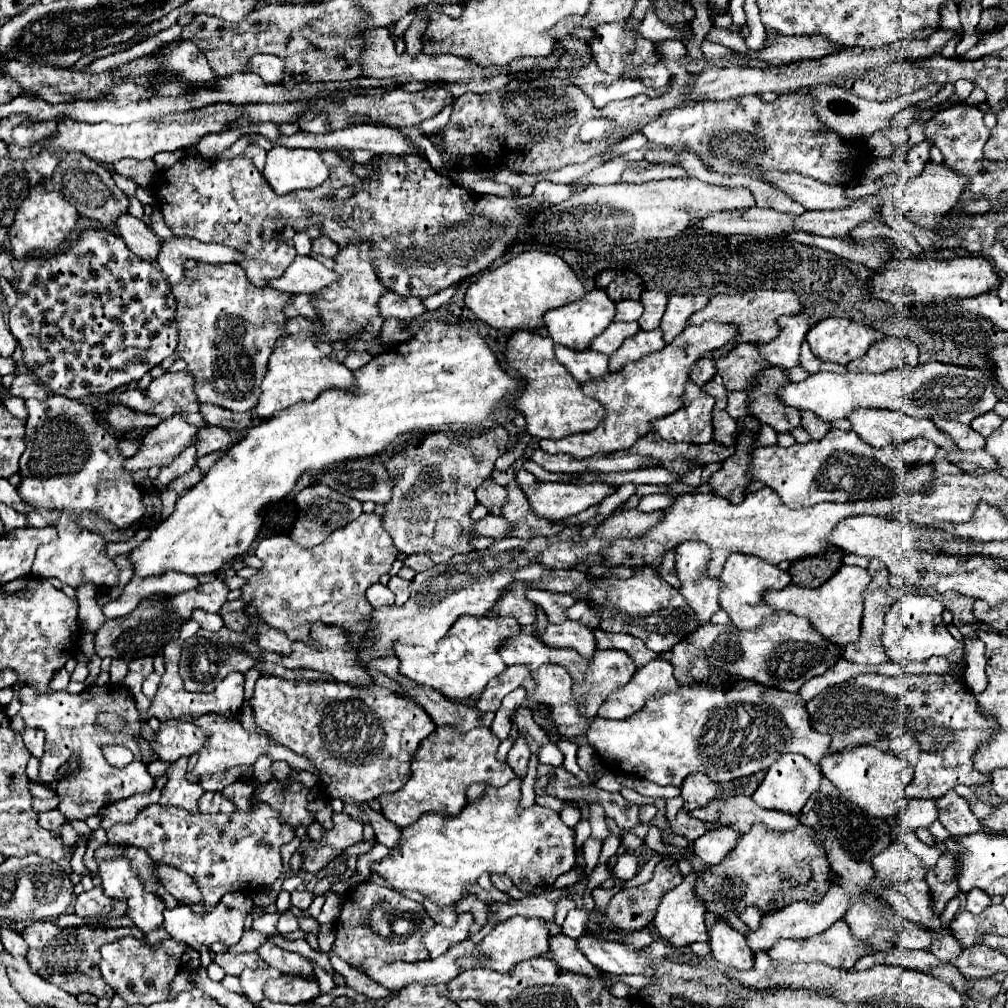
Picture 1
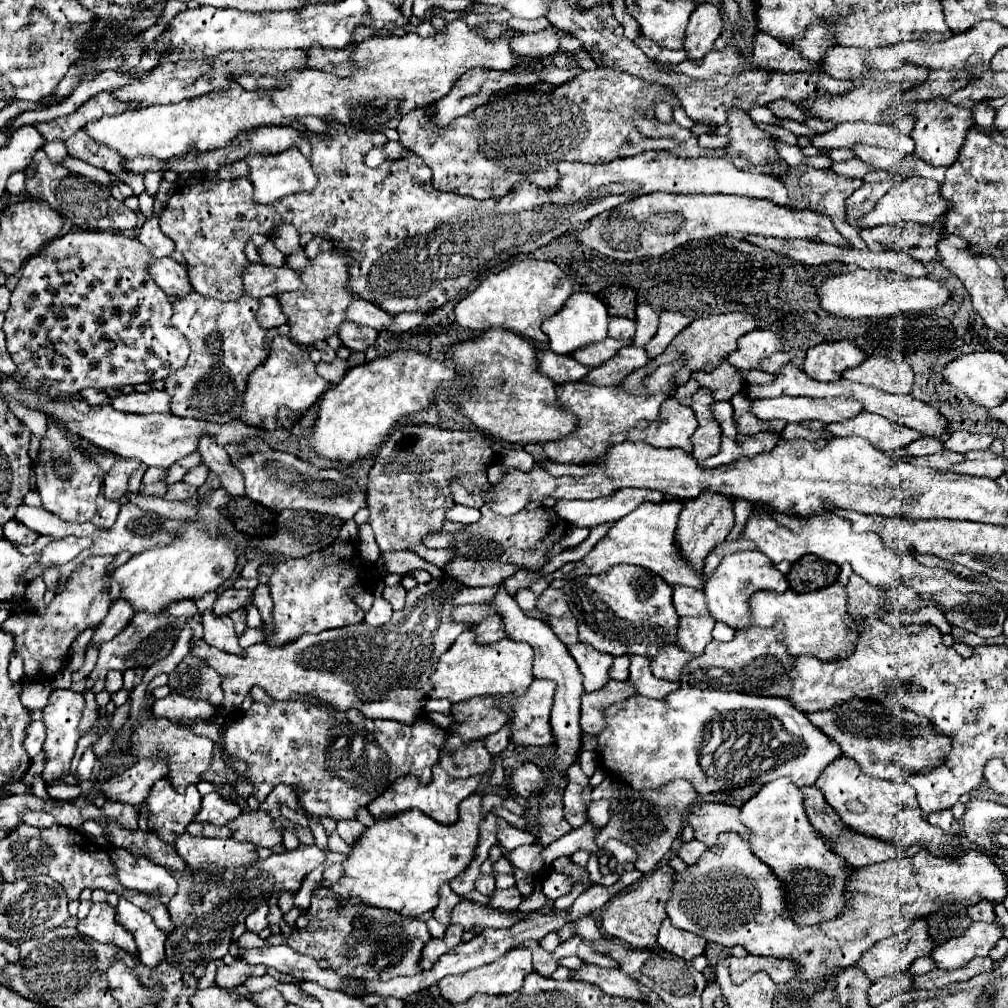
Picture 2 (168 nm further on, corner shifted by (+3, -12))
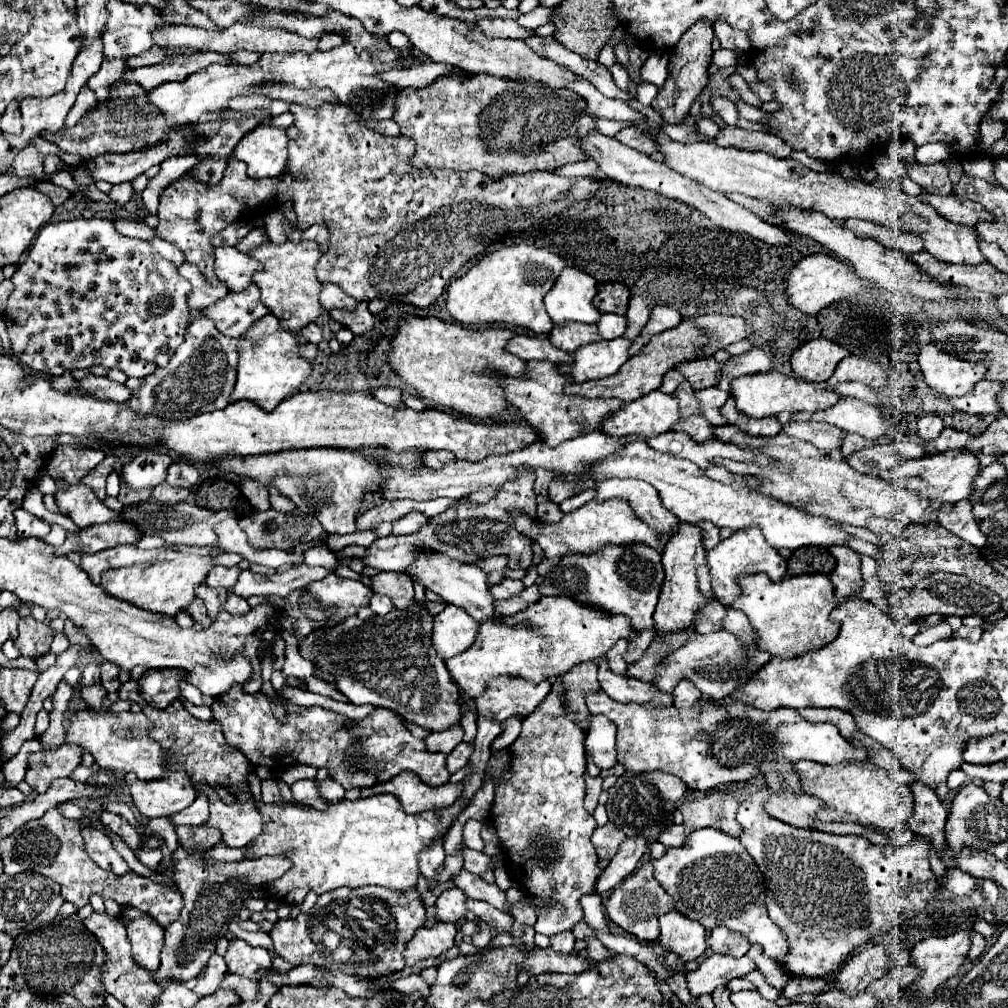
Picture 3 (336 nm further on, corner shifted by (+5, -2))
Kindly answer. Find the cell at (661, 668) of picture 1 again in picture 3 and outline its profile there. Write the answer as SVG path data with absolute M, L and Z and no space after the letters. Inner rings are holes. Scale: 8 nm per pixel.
M582 662L576 664L564 678L564 688L566 688L566 706L568 706L568 716L576 724L586 724L590 720L590 712L586 708L586 696L600 692L600 684L596 678L596 666Z

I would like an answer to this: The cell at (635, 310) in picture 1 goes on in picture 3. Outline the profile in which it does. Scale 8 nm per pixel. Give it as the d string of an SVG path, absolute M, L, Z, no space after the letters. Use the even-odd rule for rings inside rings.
M602 314L602 318L598 320L598 330L604 336L604 340L620 338L624 334L624 330L626 330L626 316Z

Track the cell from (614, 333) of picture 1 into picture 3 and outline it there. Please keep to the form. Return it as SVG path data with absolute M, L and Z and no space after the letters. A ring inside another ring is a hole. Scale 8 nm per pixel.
M568 322L562 326L554 326L550 332L550 342L556 348L562 348L566 352L576 352L580 346L600 342L602 336L598 336L596 324L582 324L582 322Z

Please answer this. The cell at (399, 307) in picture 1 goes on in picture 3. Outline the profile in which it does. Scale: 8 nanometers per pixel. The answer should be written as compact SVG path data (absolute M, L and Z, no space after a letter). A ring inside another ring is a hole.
M324 284L322 292L320 292L320 302L326 310L332 308L340 308L340 310L354 310L358 300L352 300L348 294L344 294L338 286L334 284Z

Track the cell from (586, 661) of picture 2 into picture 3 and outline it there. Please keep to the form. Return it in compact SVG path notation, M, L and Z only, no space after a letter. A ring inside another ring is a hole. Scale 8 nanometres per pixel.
M596 658L592 660L596 666L598 666L598 682L602 686L602 690L614 698L616 702L622 702L622 704L628 704L628 702L638 702L638 704L658 704L658 706L670 706L672 702L672 696L664 694L664 692L658 692L654 686L650 688L650 684L642 682L642 680L636 680L636 678L630 678L626 674L614 674L608 664L606 664L606 658Z

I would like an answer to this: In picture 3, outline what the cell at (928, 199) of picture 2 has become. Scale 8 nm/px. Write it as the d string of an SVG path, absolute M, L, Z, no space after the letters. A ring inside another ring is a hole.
M922 190L918 198L930 206L936 208L936 212L956 224L964 226L974 226L980 220L992 220L992 216L982 208L982 204L972 202L972 200L962 200L954 194L940 196L940 194L930 194L928 190Z

